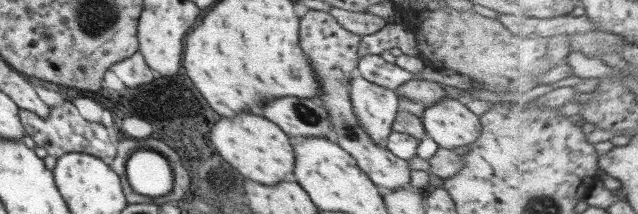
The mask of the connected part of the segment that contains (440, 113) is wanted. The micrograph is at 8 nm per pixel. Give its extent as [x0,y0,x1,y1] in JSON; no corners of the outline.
[420,97,481,148]

